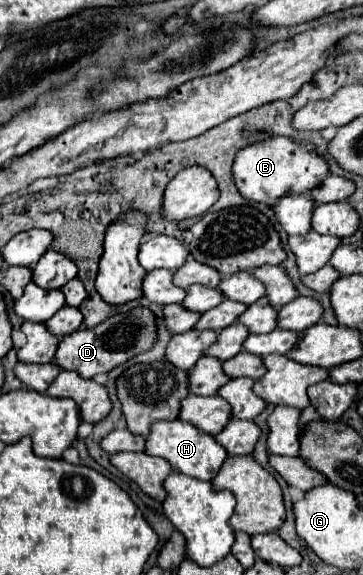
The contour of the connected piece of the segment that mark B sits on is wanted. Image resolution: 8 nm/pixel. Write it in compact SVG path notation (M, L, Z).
M271 136L265 142L239 150L231 166L231 176L239 194L251 202L269 206L275 206L275 202L287 194L301 194L319 186L327 174L329 170L323 158L319 158L315 152L305 152L297 142L283 136Z

